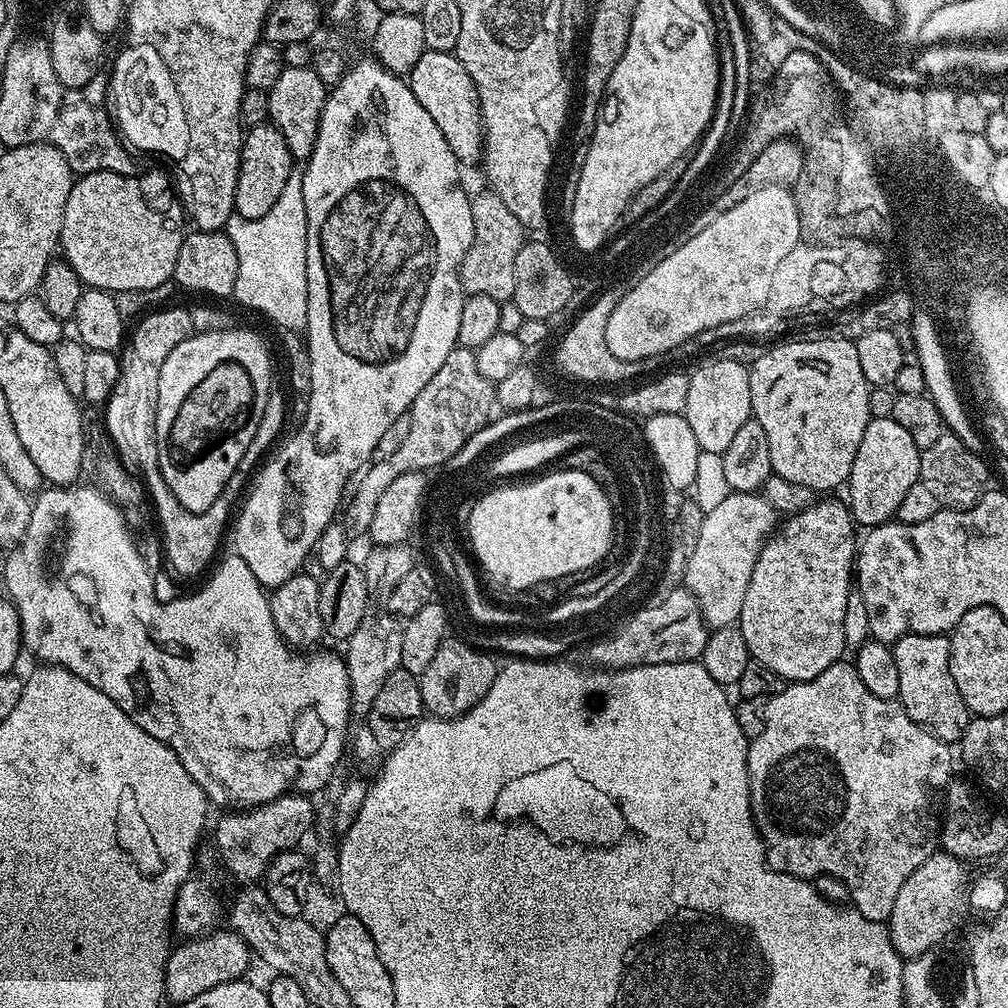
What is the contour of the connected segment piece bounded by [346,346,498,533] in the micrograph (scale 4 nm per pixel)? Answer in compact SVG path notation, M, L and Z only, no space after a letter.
M457 346L446 358L446 362L442 362L438 374L434 374L434 378L426 382L418 398L414 398L412 407L416 409L415 424L404 448L398 453L390 454L390 458L369 463L363 469L359 477L360 485L348 504L347 527L351 531L353 528L356 532L367 533L372 526L372 515L378 498L382 498L386 486L390 486L394 478L407 472L424 472L438 468L458 453L476 431L482 430L493 419L492 407L496 408L497 404L496 384L487 380L478 370L476 352Z

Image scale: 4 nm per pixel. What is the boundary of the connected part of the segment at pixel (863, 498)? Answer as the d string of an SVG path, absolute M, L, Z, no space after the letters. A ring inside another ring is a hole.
M891 416L869 419L866 434L862 434L862 442L858 442L858 454L854 454L854 466L846 481L846 503L857 525L864 524L865 529L875 528L878 524L889 523L895 517L906 490L910 490L910 486L921 479L921 451L910 432Z

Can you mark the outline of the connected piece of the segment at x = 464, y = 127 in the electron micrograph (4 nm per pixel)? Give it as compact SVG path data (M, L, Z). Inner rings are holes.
M426 50L412 71L407 73L406 83L412 89L414 98L422 102L422 110L434 118L438 130L442 130L442 138L446 138L461 165L479 165L484 150L484 116L480 113L480 95L476 84L459 58L451 52Z

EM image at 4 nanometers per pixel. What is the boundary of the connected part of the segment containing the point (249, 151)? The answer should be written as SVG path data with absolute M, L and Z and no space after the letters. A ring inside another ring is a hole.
M265 122L251 125L244 132L244 145L240 148L238 186L234 194L235 215L253 220L262 218L262 214L267 214L274 207L274 202L278 202L283 188L286 187L293 163L286 138L275 124Z

